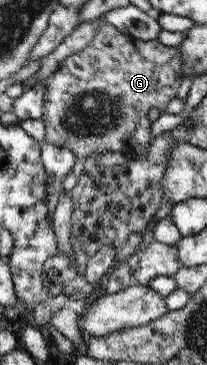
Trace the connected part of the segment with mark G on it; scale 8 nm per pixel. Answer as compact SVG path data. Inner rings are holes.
M102 20L100 28L96 30L96 36L92 38L92 41L88 42L88 45L78 53L72 54L70 60L65 60L51 76L51 82L48 82L45 87L44 95L44 116L41 118L44 121L45 137L44 141L55 147L62 147L72 151L78 160L83 160L85 157L90 157L94 153L106 153L106 152L122 152L130 156L133 149L139 146L146 146L150 141L150 127L152 125L148 118L148 113L152 108L161 110L161 114L166 113L165 108L167 104L177 96L179 85L181 84L181 78L178 78L178 73L181 73L180 65L180 49L178 46L166 46L163 45L158 39L156 40L140 40L140 38L134 38L126 32L120 31L118 28L110 25L106 20Z

